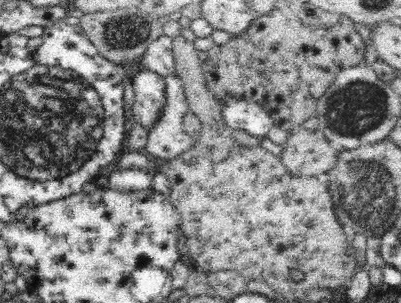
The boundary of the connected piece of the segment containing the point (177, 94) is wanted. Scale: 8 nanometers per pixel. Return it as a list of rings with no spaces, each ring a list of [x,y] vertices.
[[[176,73],[164,76],[164,82],[166,104],[158,124],[149,130],[146,145],[147,155],[158,162],[181,156],[196,142],[183,129],[184,116],[190,113],[183,82]]]

